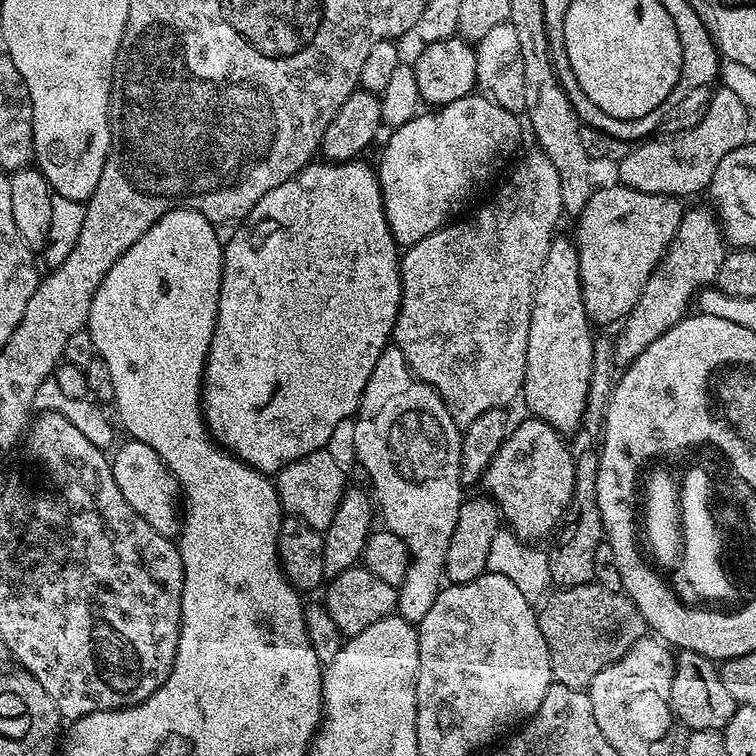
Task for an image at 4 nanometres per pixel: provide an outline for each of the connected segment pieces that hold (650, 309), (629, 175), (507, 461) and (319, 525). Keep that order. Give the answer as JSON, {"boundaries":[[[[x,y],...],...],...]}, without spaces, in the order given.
{"boundaries":[[[[707,207],[691,208],[680,219],[680,229],[674,234],[664,259],[650,274],[638,302],[629,310],[619,325],[620,333],[614,339],[614,360],[617,365],[634,363],[638,354],[650,346],[666,330],[670,330],[679,320],[689,315],[694,297],[715,281],[724,261],[726,241],[720,225]]],[[[723,86],[717,87],[708,109],[703,109],[696,124],[685,127],[685,132],[676,132],[665,140],[648,138],[637,143],[630,154],[618,163],[619,183],[625,188],[633,188],[646,194],[662,194],[685,198],[695,192],[703,193],[712,181],[714,170],[718,170],[718,162],[730,154],[730,150],[738,150],[738,146],[749,143],[748,116],[749,109],[734,95],[734,90]]],[[[527,418],[513,427],[502,442],[498,454],[482,477],[482,485],[495,500],[503,519],[519,540],[540,542],[565,519],[574,494],[576,462],[574,452],[564,445],[565,437],[546,422]]],[[[328,450],[311,452],[290,462],[283,470],[275,473],[274,483],[276,493],[280,495],[281,509],[317,530],[325,530],[334,521],[334,514],[346,491],[344,468]]]]}

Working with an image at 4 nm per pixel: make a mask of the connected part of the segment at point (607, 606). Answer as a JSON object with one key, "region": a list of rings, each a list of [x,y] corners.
{"region":[[[595,582],[573,588],[560,588],[554,592],[543,601],[544,609],[540,608],[538,612],[542,638],[546,638],[546,650],[550,650],[552,679],[562,686],[587,689],[592,680],[602,674],[602,670],[606,670],[606,666],[618,662],[618,658],[622,658],[622,654],[626,654],[626,650],[630,650],[634,642],[645,639],[644,619],[631,598],[623,592],[606,590]]]}

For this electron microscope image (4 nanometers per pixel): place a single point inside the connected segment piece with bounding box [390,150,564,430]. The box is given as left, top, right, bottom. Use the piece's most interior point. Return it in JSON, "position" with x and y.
{"position":[463,325]}

